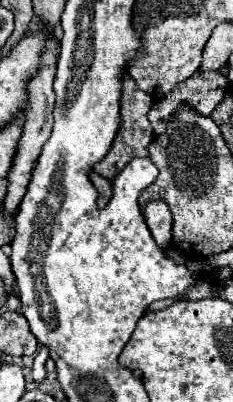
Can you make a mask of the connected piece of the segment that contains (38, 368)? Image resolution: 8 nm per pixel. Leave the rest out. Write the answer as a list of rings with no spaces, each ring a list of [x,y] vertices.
[[[42,346],[38,354],[34,358],[33,366],[31,368],[32,378],[36,382],[41,382],[46,375],[45,362],[49,358],[49,349]]]

